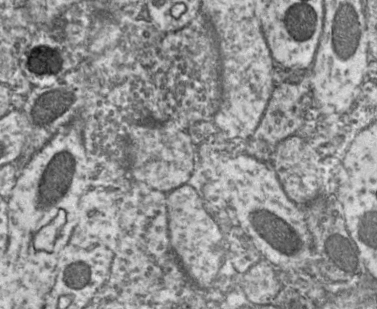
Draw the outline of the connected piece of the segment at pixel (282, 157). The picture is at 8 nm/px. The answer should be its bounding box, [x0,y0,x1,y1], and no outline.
[270,135,337,207]

